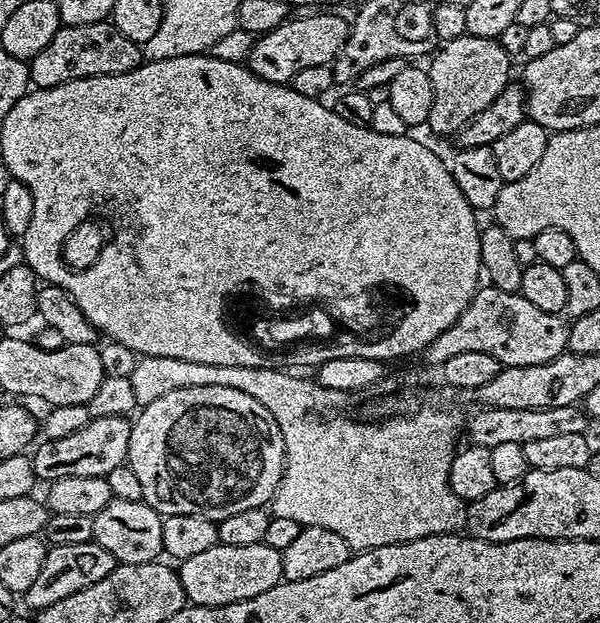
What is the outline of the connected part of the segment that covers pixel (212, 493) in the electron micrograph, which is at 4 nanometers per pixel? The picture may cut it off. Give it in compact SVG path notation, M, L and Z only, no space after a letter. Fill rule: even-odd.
M182 387L135 414L126 463L142 482L143 501L154 511L164 517L202 515L218 523L226 515L271 502L284 474L284 440L274 415L254 395L234 387Z

